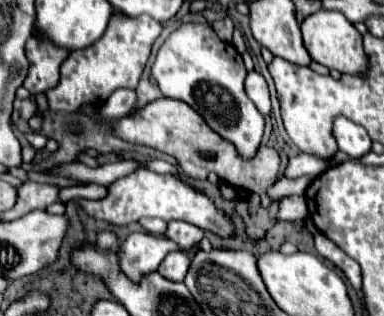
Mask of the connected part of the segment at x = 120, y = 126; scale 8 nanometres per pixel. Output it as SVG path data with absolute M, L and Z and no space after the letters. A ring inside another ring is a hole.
M161 97L157 101L151 101L145 105L139 113L127 115L119 121L109 121L113 125L113 131L125 141L141 143L155 147L159 151L165 151L173 155L179 161L179 167L189 175L191 179L207 179L209 173L215 173L221 181L227 185L241 189L245 193L255 193L261 199L261 205L271 205L271 199L267 195L267 189L279 179L279 155L273 147L261 147L253 159L243 159L235 145L219 133L215 133L205 119L187 103L181 103L177 99Z

